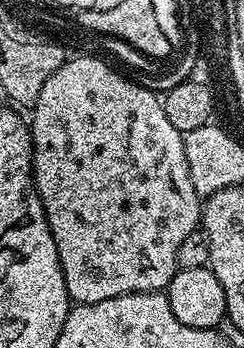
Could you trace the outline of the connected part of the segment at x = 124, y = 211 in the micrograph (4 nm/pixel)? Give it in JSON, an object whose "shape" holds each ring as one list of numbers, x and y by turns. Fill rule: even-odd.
{"shape":[[88,55,77,56,74,60,73,57,66,59,65,63,59,66,59,70,55,70,55,74,51,74,47,82,43,82,37,105,31,110,33,185,37,187,49,229,55,238,55,250,59,254,63,282,74,305,103,302,107,298,115,298,128,292,159,292,168,289,173,275,179,271,179,245,183,243,183,238,187,238,187,234,198,231,199,228,199,197,195,186,191,186,191,170,187,170,185,138,183,133,175,130,175,126,171,126,158,93,139,86,134,80,129,80,116,67,110,66,96,55]]}

